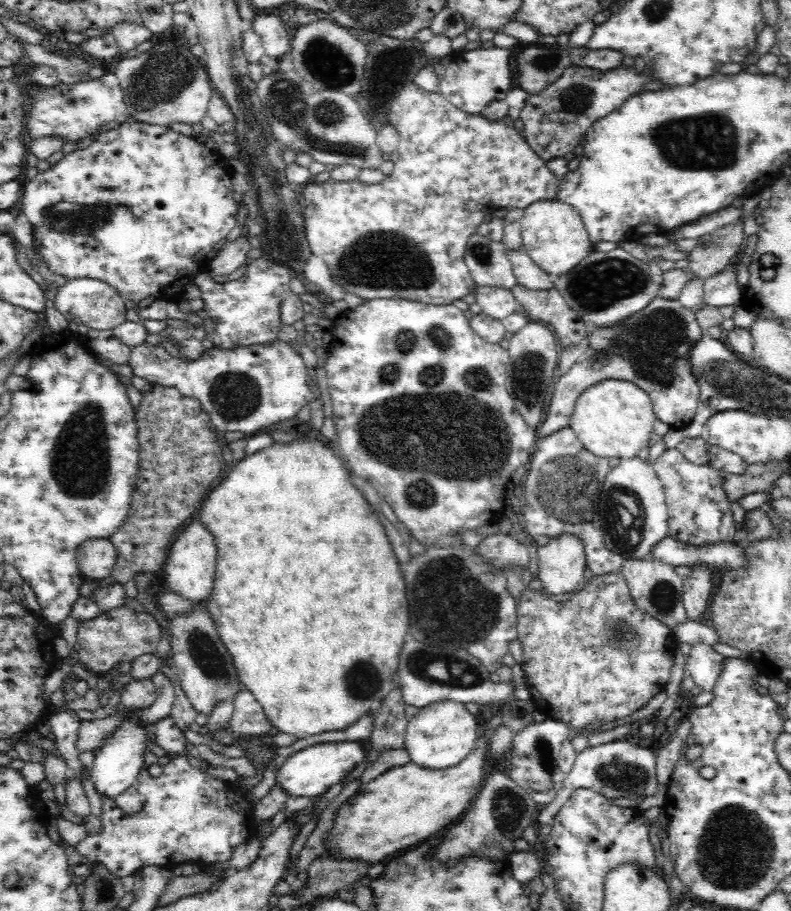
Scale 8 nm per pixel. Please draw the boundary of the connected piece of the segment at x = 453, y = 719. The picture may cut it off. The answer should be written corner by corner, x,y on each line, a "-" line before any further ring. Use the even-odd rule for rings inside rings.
448,700
430,703
410,718
404,747
414,764
430,770
444,770
456,766
474,751
478,740
476,728
480,723
477,716
465,708
464,703

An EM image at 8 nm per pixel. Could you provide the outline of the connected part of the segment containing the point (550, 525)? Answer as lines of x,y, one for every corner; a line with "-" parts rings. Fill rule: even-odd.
568,426
537,441
524,476
523,531
538,547
564,533
582,539
588,574
596,577
620,571
624,562
623,556
604,545
598,512
604,481
610,469
608,459
594,456
586,450
572,427

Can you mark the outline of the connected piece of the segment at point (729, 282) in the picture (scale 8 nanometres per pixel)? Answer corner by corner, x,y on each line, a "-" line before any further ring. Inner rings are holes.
733,261
727,270
712,276
704,282
702,302
712,308
722,306
742,306
742,293
737,284
737,263

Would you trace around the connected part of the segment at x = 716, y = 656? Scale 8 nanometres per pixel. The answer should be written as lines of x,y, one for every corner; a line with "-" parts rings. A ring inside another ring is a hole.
695,642
690,645
690,649
691,651
688,652
686,659
686,674
690,674
696,686
700,686
704,692
711,692
715,688
726,658
720,655
710,644

